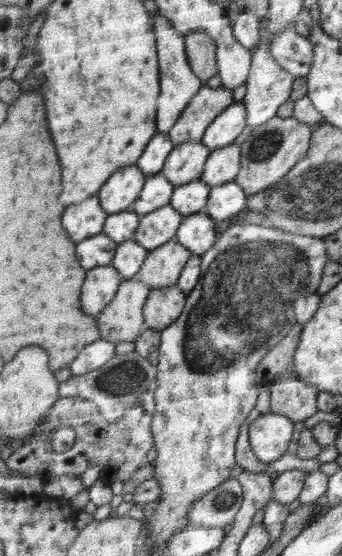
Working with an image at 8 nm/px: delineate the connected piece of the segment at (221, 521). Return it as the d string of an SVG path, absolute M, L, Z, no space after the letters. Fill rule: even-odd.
M231 478L190 505L189 522L197 527L228 528L237 516L243 500L241 484L236 478Z

